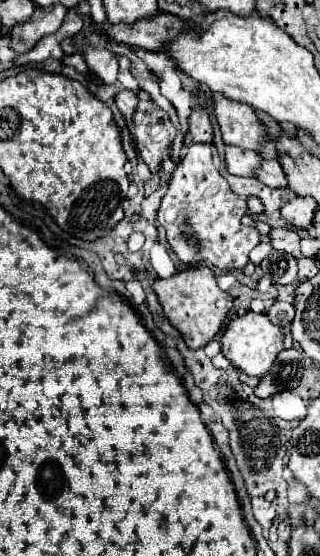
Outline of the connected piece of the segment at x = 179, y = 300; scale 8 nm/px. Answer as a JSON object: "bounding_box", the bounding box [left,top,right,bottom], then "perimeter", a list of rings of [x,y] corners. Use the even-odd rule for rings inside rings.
{"bounding_box":[154,265,232,349],"perimeter":[[[202,265],[184,269],[168,279],[158,279],[154,283],[154,291],[164,309],[164,315],[180,331],[180,335],[184,337],[184,341],[190,349],[206,347],[206,343],[218,335],[218,331],[232,307],[232,297],[216,285],[214,273]]]}

